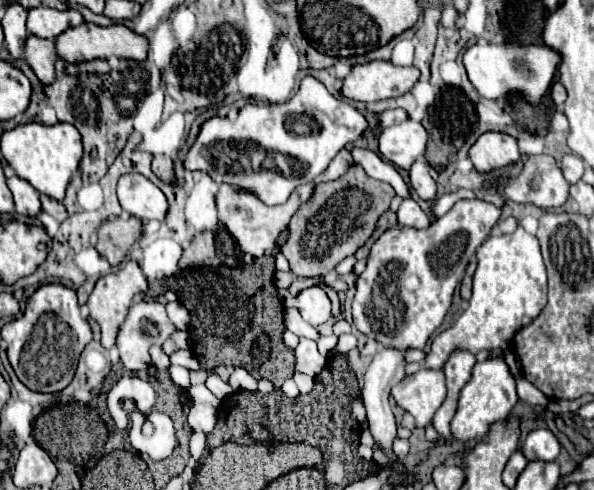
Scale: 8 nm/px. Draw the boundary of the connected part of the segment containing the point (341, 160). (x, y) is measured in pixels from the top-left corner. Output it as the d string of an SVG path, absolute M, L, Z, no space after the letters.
M340 150L338 156L330 162L330 166L320 174L320 182L340 178L340 176L342 176L342 174L352 166L352 164L354 164L354 160L352 160L350 152L348 152L348 150Z

